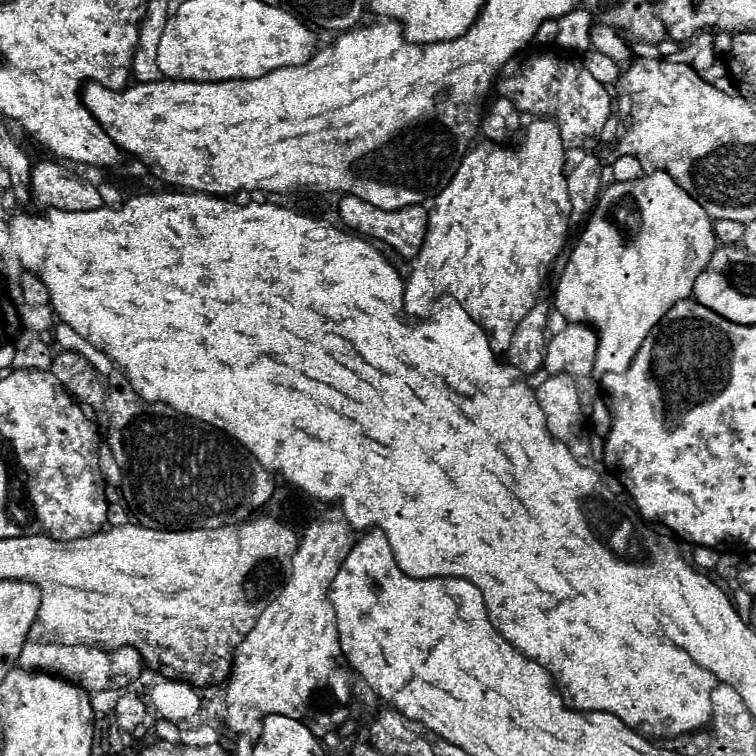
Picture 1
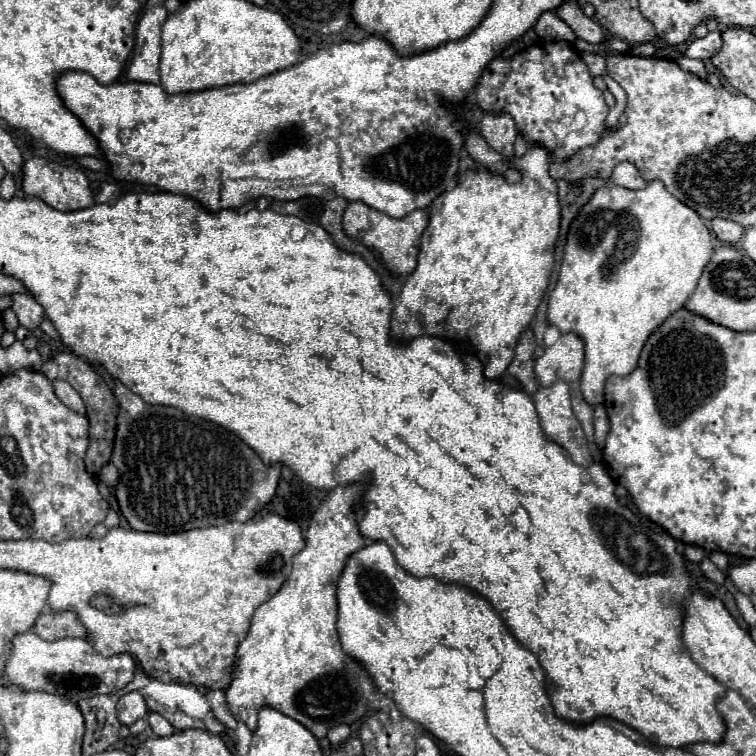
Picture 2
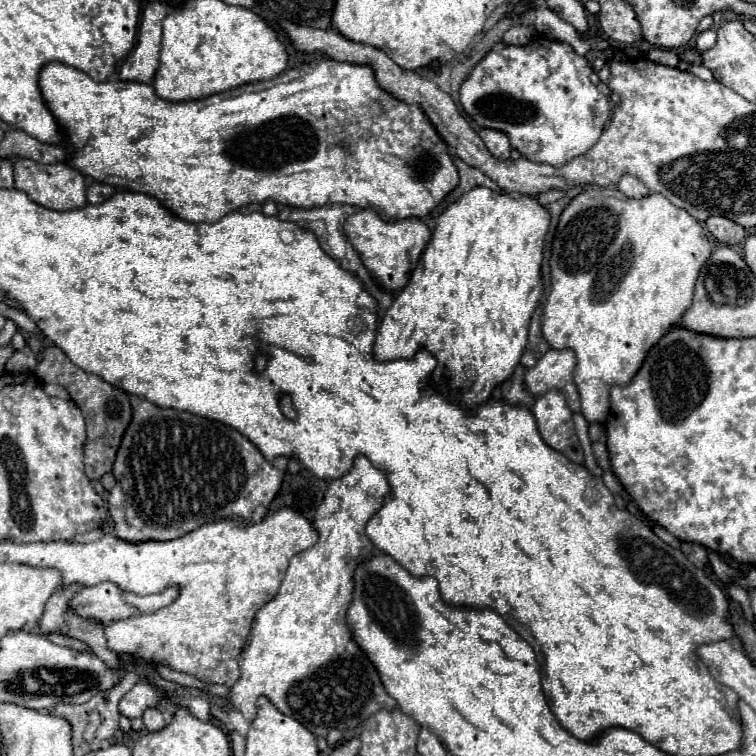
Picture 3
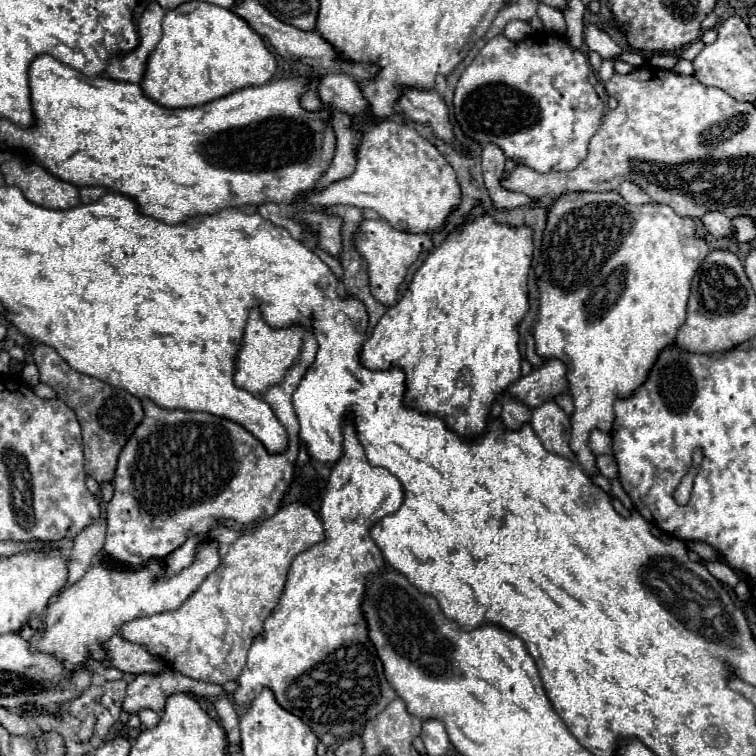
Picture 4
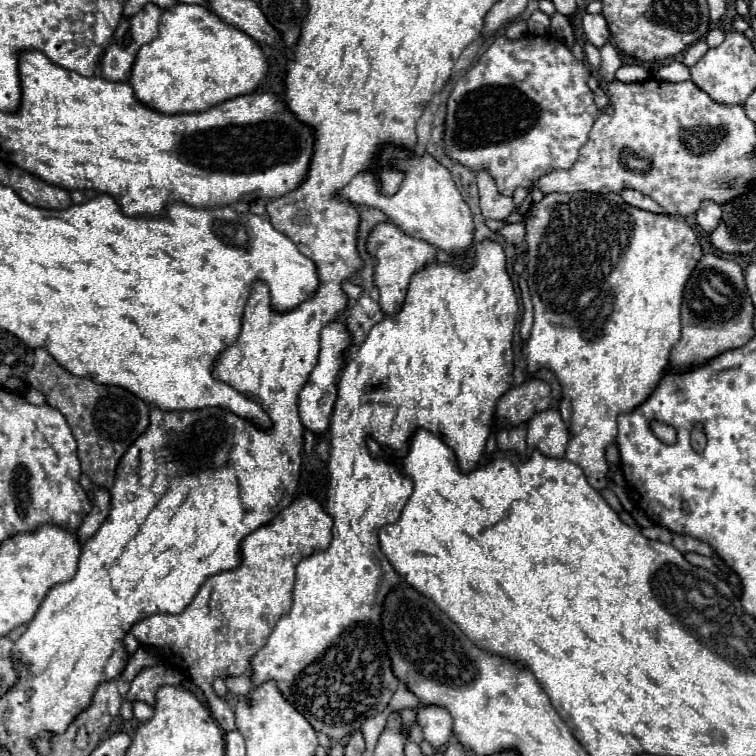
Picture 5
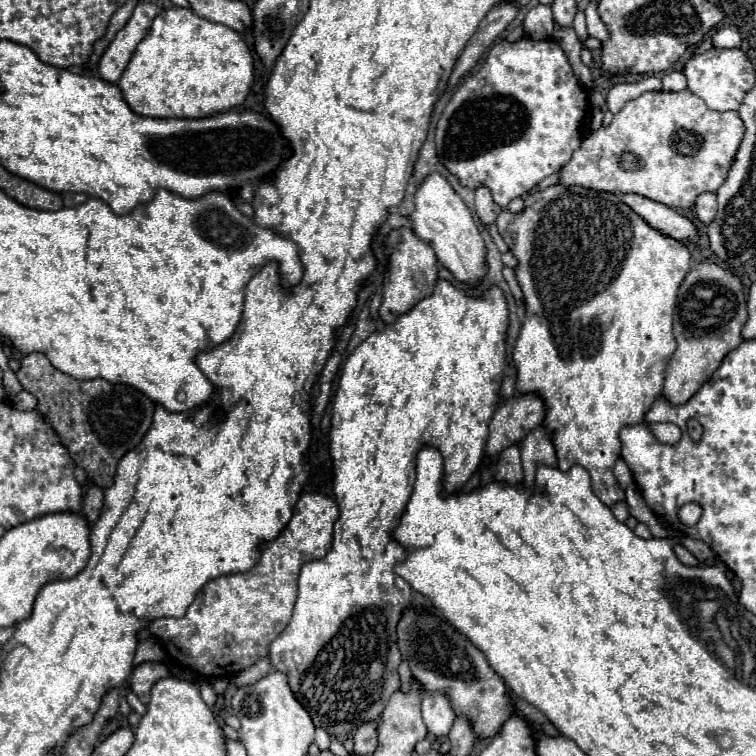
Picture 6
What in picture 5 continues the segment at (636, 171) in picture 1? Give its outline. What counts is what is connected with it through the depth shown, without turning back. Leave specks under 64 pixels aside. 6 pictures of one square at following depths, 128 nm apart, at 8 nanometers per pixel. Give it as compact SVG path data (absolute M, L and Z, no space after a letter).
M626 188L626 190L620 192L620 196L624 198L626 204L632 204L632 206L636 206L636 208L644 208L644 210L648 210L648 212L662 212L662 208L660 208L650 196L646 196L646 194L638 192L638 190Z

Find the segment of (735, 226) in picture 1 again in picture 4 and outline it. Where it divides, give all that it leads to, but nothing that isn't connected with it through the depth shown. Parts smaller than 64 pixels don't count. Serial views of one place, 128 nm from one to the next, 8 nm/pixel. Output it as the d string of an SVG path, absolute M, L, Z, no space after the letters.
M708 212L708 214L704 214L702 216L702 224L714 238L728 238L734 232L730 218L726 218L722 212Z

